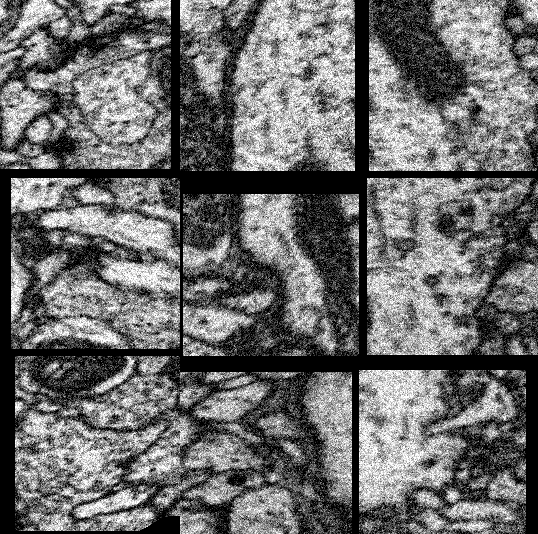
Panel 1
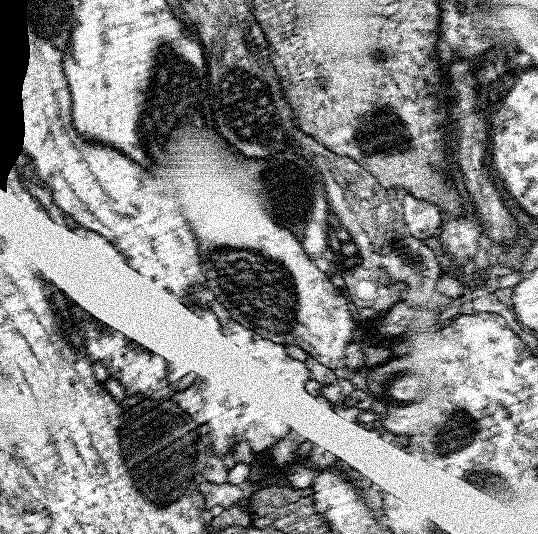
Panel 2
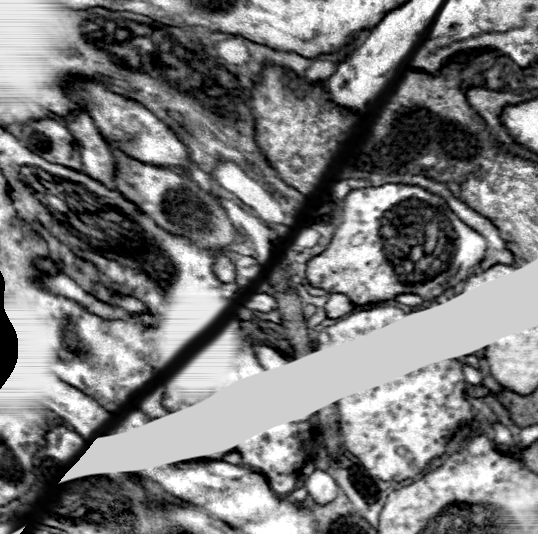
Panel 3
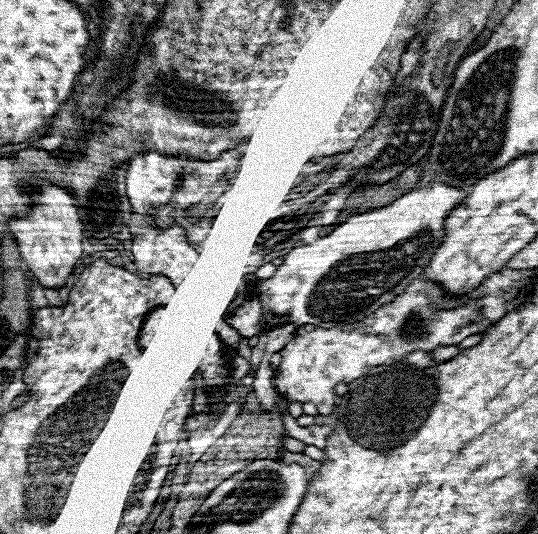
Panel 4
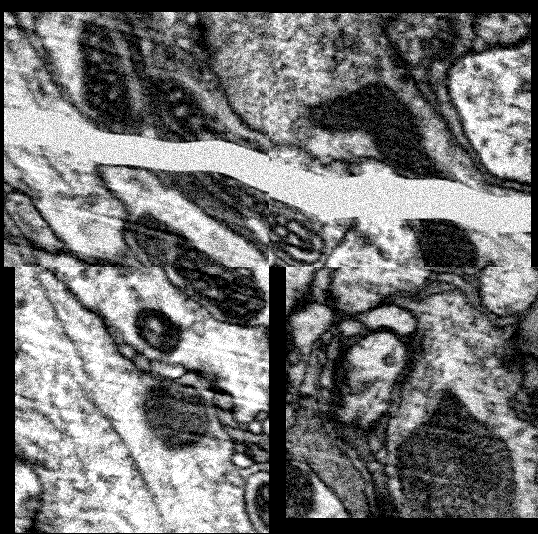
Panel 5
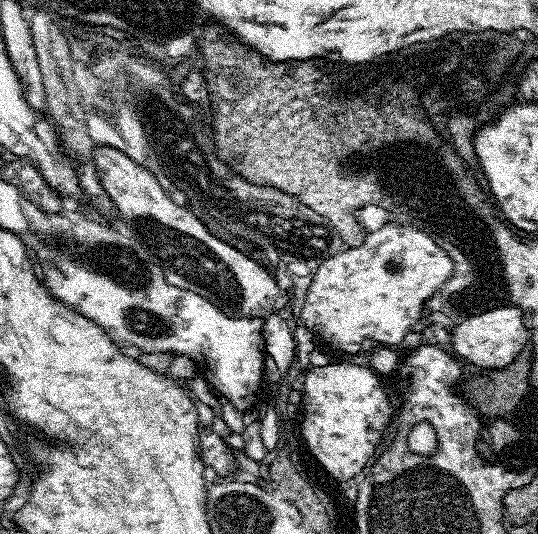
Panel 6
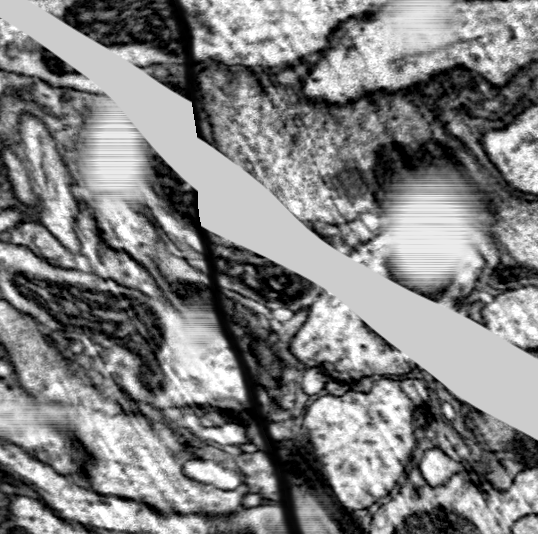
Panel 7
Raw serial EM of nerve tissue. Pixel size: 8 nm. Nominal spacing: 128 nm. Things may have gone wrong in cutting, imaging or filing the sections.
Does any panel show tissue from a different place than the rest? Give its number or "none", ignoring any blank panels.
1

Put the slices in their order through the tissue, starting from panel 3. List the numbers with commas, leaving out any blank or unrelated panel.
3, 7, 6, 5, 4, 2

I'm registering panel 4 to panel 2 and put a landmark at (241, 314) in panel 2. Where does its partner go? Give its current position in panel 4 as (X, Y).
(357, 309)

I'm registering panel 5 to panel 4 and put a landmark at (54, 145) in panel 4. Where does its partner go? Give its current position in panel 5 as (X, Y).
(485, 184)

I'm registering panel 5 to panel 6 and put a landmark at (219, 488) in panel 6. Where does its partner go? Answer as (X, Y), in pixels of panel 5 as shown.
(247, 478)

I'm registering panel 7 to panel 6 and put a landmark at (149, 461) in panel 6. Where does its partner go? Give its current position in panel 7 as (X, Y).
(195, 510)

